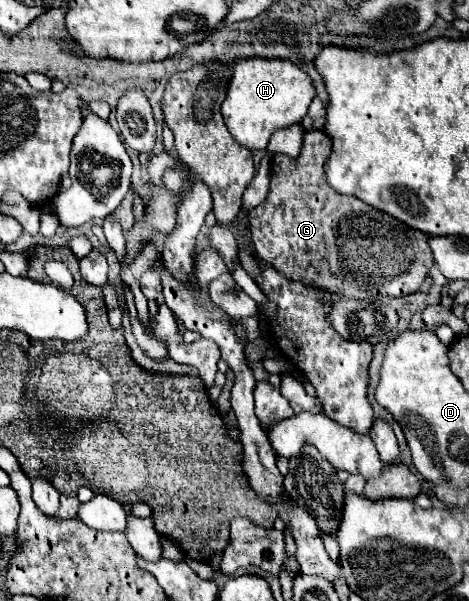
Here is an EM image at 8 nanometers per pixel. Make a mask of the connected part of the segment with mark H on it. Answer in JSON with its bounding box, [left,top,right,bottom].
[222,58,314,150]

